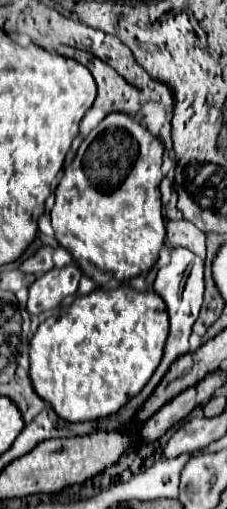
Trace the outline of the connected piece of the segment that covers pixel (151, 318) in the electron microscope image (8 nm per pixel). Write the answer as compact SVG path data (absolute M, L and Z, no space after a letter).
M121 286L117 290L93 290L87 296L75 296L71 304L59 306L53 310L45 322L39 324L31 340L31 380L37 394L51 402L55 412L69 422L95 420L115 414L125 402L137 396L143 386L153 376L155 368L161 362L163 346L169 334L169 316L167 306L159 294L139 292L131 286Z

